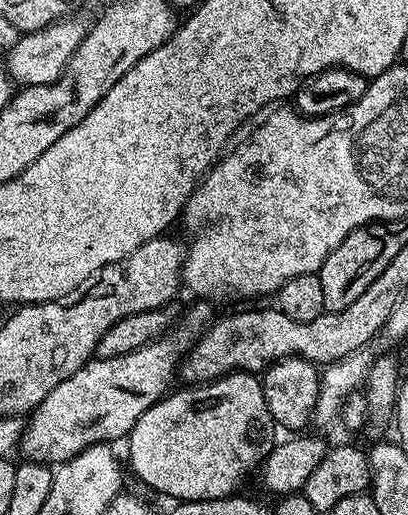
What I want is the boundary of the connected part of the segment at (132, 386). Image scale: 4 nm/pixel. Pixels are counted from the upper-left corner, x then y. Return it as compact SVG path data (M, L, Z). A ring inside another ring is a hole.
M201 300L196 304L198 306L186 312L181 330L174 329L156 342L148 342L130 354L114 358L94 357L83 368L79 368L75 376L51 388L37 409L28 415L29 423L24 423L19 443L20 453L25 453L24 457L31 462L60 464L71 460L88 446L113 444L116 438L124 439L130 434L143 412L166 397L170 389L168 386L173 382L173 374L175 378L195 336L210 325L210 303Z

